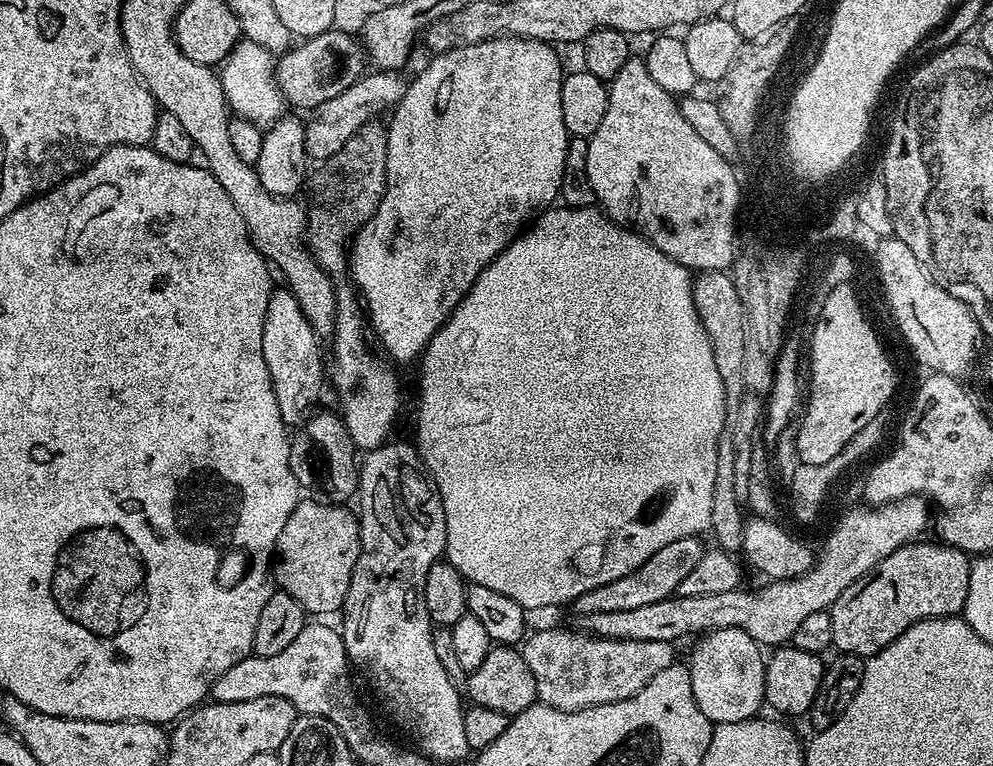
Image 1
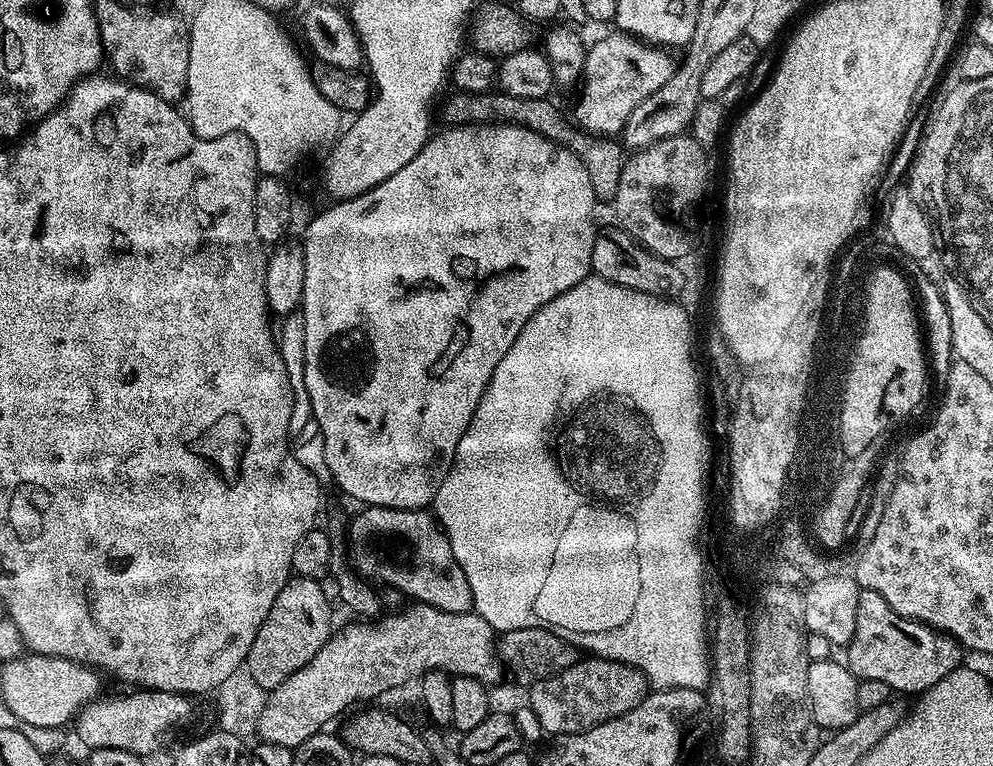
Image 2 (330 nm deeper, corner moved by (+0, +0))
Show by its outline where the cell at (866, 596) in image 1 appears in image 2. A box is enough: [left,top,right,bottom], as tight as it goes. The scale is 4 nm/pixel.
[846,591,966,694]

